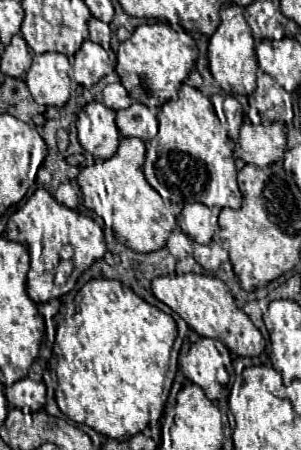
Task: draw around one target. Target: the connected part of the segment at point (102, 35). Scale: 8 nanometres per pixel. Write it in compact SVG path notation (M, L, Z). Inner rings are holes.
M92 17L88 23L88 30L89 30L89 39L91 41L97 41L97 43L101 43L101 46L107 52L112 52L110 46L112 31L108 24Z

